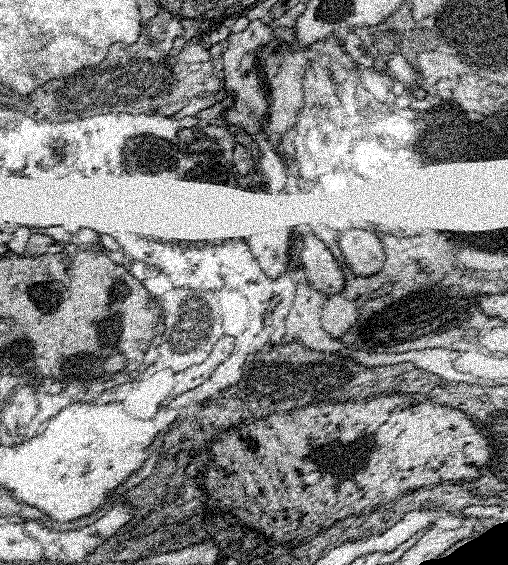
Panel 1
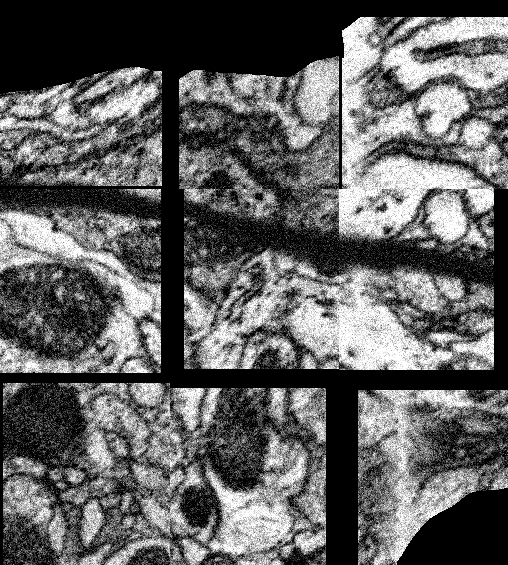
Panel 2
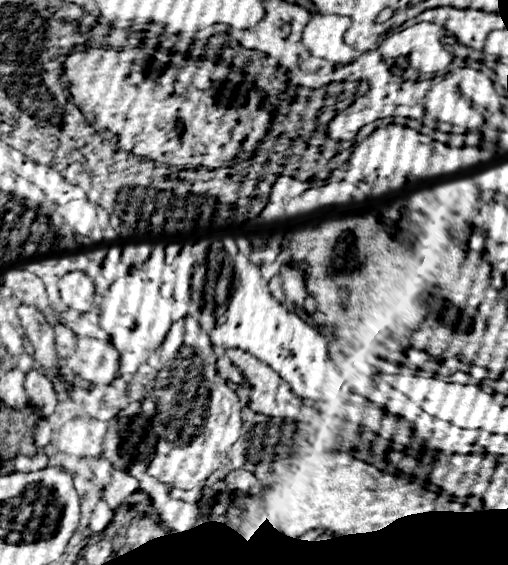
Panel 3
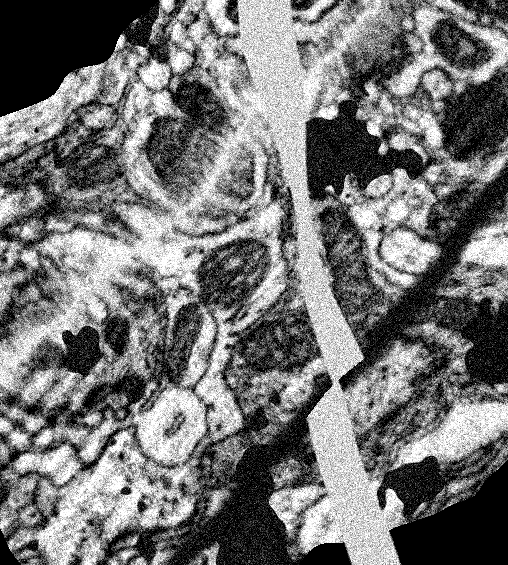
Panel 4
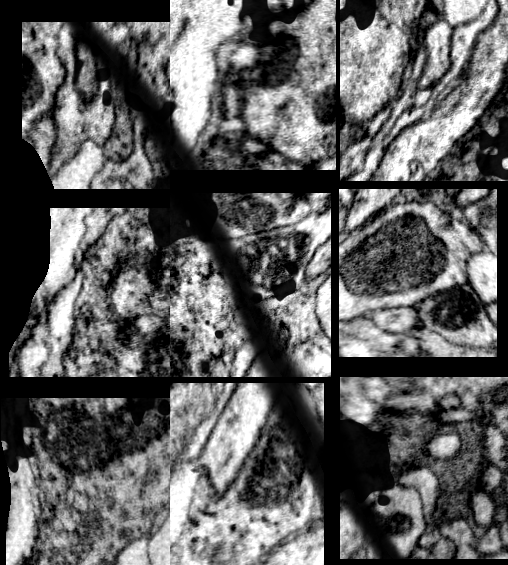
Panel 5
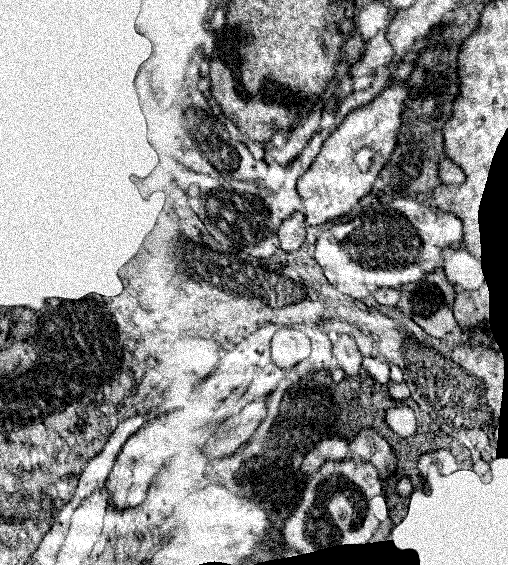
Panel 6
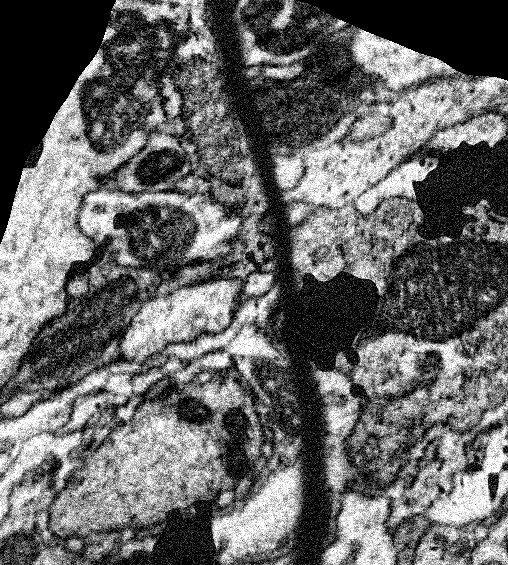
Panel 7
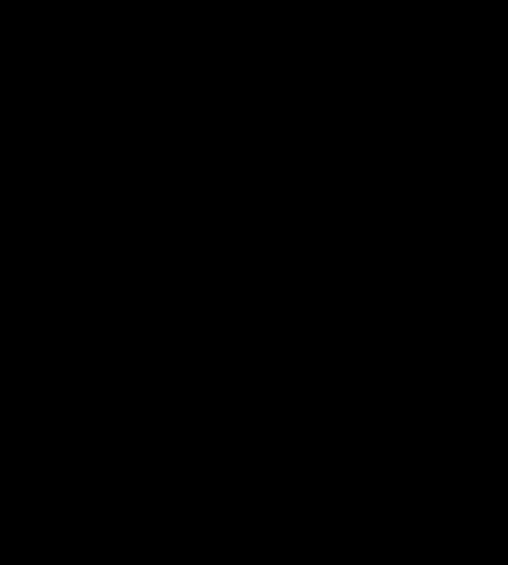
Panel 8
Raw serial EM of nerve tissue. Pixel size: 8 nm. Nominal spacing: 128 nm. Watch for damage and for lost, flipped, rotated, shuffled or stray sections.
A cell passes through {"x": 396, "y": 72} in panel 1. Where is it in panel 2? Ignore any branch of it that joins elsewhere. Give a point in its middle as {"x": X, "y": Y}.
{"x": 92, "y": 515}

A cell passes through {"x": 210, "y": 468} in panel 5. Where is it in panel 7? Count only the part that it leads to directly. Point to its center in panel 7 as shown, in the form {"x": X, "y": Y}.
{"x": 486, "y": 130}

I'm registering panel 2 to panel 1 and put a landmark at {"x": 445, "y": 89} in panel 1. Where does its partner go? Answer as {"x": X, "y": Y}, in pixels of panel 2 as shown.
{"x": 63, "y": 495}

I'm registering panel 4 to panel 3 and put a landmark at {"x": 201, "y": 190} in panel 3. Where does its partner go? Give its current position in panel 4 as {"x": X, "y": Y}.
{"x": 292, "y": 383}

